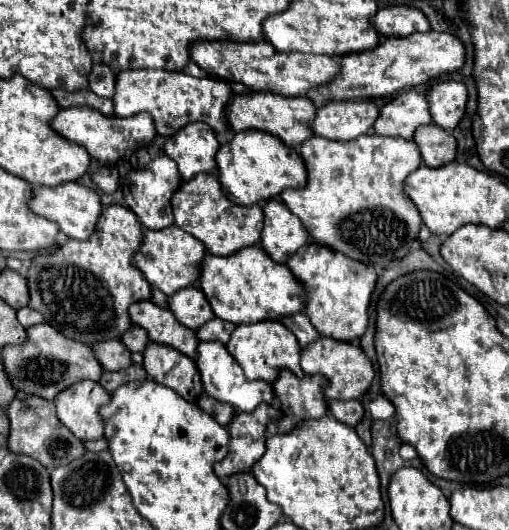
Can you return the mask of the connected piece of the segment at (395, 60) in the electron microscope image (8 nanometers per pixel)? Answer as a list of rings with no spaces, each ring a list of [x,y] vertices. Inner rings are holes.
[[[413,32],[407,38],[385,38],[377,50],[365,50],[361,54],[347,54],[341,58],[341,72],[327,84],[311,90],[307,96],[313,102],[325,98],[349,100],[349,98],[379,98],[393,96],[401,90],[427,84],[441,74],[457,72],[465,64],[465,44],[449,32]]]

